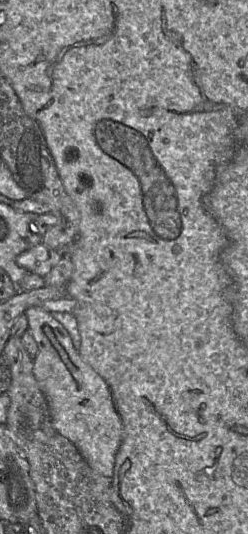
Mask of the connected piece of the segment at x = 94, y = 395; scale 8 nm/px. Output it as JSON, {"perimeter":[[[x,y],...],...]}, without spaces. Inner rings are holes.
{"perimeter":[[[33,306],[25,313],[28,319],[27,332],[30,332],[38,346],[37,355],[33,358],[33,374],[46,398],[53,427],[75,445],[91,469],[103,476],[113,477],[115,457],[123,436],[123,424],[108,383],[81,358],[67,330],[50,312],[41,306]]]}

